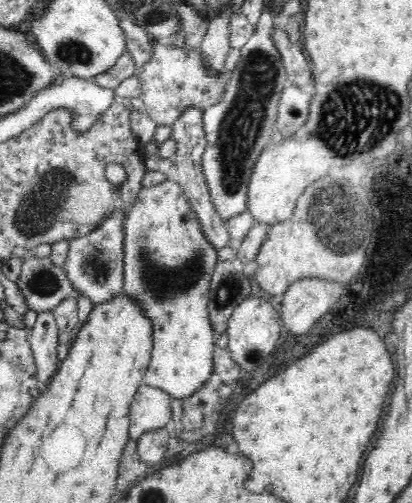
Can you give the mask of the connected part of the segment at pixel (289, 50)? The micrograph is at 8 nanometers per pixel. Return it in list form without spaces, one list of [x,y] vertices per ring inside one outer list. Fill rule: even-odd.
[[[274,30],[272,38],[277,45],[278,52],[281,54],[290,82],[296,82],[300,85],[313,84],[313,74],[311,74],[307,58],[304,58],[298,45],[289,41],[285,30]]]

